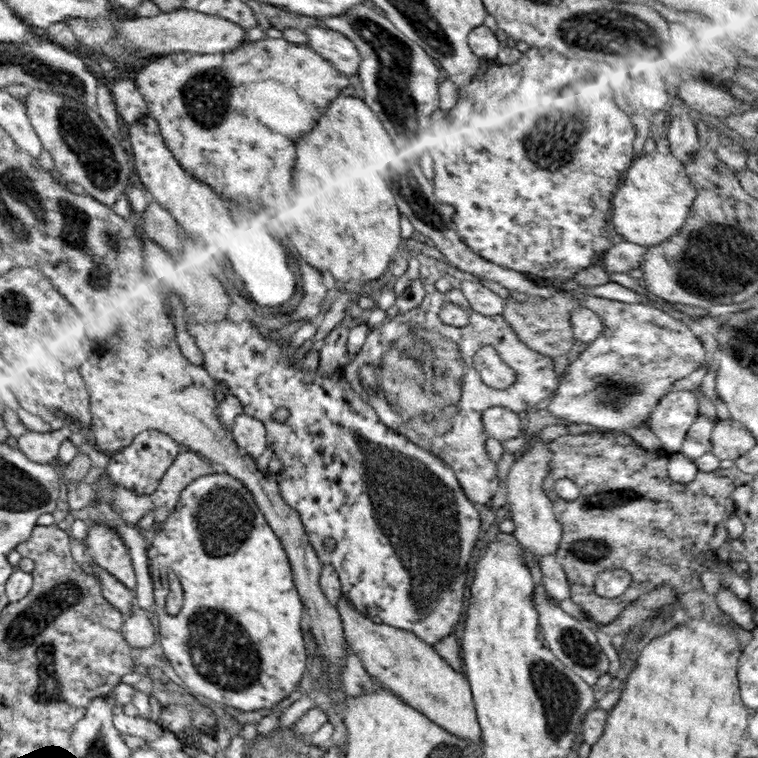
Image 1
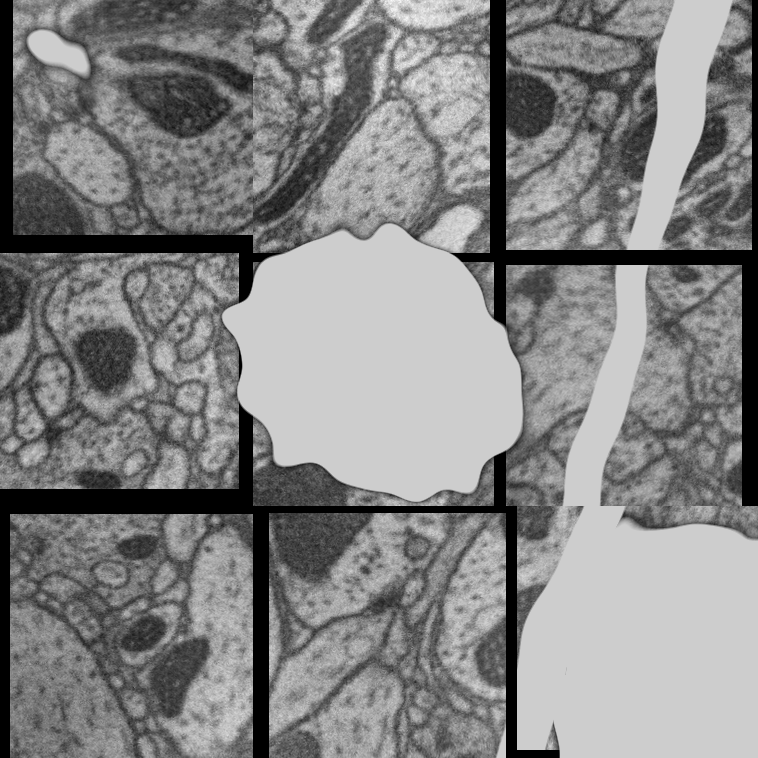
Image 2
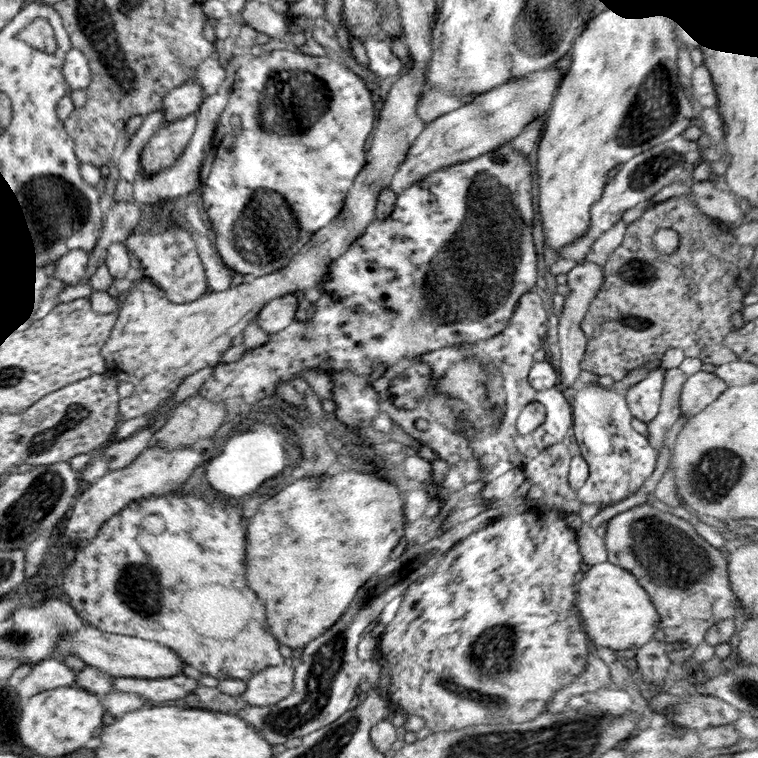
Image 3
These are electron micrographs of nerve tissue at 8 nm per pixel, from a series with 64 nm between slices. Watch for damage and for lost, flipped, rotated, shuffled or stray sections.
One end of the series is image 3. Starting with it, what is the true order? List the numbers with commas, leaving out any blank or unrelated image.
3, 1, 2

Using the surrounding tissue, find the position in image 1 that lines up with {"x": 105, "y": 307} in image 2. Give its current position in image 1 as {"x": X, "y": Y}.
{"x": 626, "y": 347}

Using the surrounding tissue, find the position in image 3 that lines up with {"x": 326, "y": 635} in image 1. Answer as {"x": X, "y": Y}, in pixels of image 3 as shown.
{"x": 388, "y": 146}

